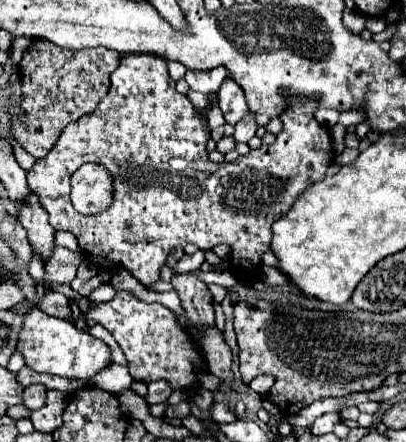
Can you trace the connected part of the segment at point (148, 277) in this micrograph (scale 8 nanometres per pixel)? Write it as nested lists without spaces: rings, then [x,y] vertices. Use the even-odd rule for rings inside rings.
[[[124,55],[110,77],[110,91],[100,101],[98,109],[76,123],[70,123],[52,151],[44,159],[36,159],[34,167],[28,171],[28,187],[32,187],[42,207],[48,211],[50,225],[76,235],[80,249],[96,267],[102,267],[102,261],[114,263],[124,267],[142,285],[154,283],[160,277],[160,267],[166,263],[172,247],[186,247],[188,243],[198,245],[198,249],[226,243],[232,249],[230,263],[236,271],[254,269],[260,263],[260,255],[270,249],[272,223],[288,213],[306,187],[326,175],[326,169],[332,163],[330,131],[314,119],[312,113],[316,107],[310,101],[300,101],[280,115],[284,129],[278,133],[274,145],[260,145],[258,151],[250,151],[234,163],[212,163],[206,153],[206,114],[212,105],[218,105],[217,93],[208,94],[205,113],[196,111],[188,97],[174,89],[166,65],[164,59],[152,55]],[[84,163],[100,163],[104,169],[112,171],[112,177],[116,179],[116,199],[108,211],[102,211],[102,215],[80,215],[72,207],[70,177]]]

